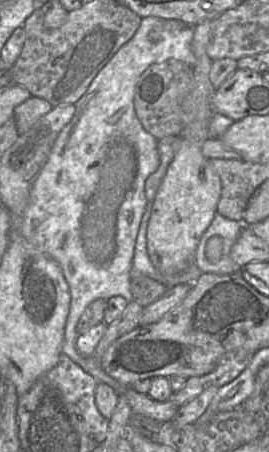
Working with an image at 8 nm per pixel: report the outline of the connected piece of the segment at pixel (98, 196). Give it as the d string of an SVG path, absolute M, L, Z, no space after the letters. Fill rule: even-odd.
M154 16L142 18L134 36L98 72L87 91L75 103L74 116L59 132L46 163L32 183L20 232L29 245L58 263L69 284L71 302L62 353L90 374L97 383L109 385L119 397L127 401L132 413L166 422L173 420L179 410L171 400L156 401L147 394L138 393L131 386L122 385L104 372L101 362L96 361L93 356L82 356L76 346L79 336L77 324L90 303L99 298L108 300L113 296L122 296L128 302L134 300L131 292L131 270L136 240L147 204L145 182L160 164L158 140L144 129L134 109L136 84L141 74L152 64L176 59L193 67L196 62L191 47L194 26L187 25L179 31L166 31L161 30L160 21L166 19Z

